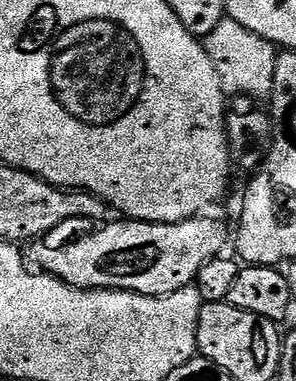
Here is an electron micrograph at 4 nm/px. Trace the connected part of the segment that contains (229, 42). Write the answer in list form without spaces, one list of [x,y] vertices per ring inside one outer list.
[[[228,16],[203,41],[207,56],[211,56],[215,64],[215,72],[219,72],[219,80],[226,95],[242,94],[245,98],[265,99],[272,95],[279,53],[273,43],[263,40],[263,36],[255,36],[251,28],[243,28],[243,24]]]

